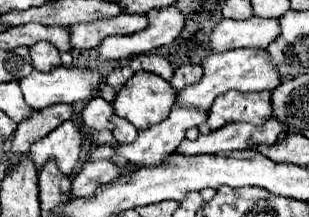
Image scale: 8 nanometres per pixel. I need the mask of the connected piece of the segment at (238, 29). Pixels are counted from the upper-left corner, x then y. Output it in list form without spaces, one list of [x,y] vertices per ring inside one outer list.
[[[250,17],[244,21],[222,19],[210,37],[210,51],[222,53],[240,47],[262,47],[266,49],[280,35],[278,19]]]

